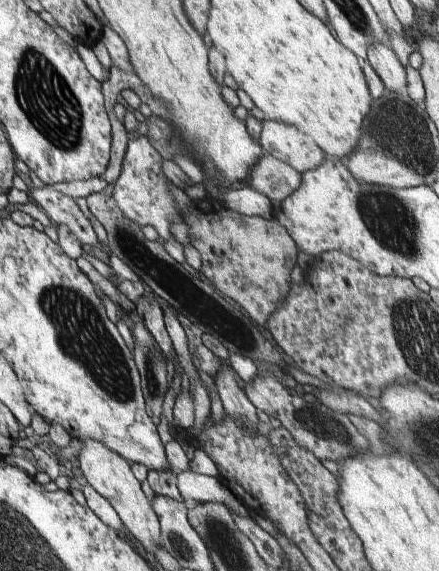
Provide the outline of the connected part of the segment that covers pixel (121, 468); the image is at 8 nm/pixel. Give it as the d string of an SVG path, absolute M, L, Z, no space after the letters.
M83 439L85 445L81 450L79 467L83 471L89 485L91 485L111 506L117 511L123 524L146 551L155 554L156 549L162 544L162 532L160 530L160 519L153 510L152 503L143 493L140 479L133 474L131 464L116 451L106 447L104 443Z

